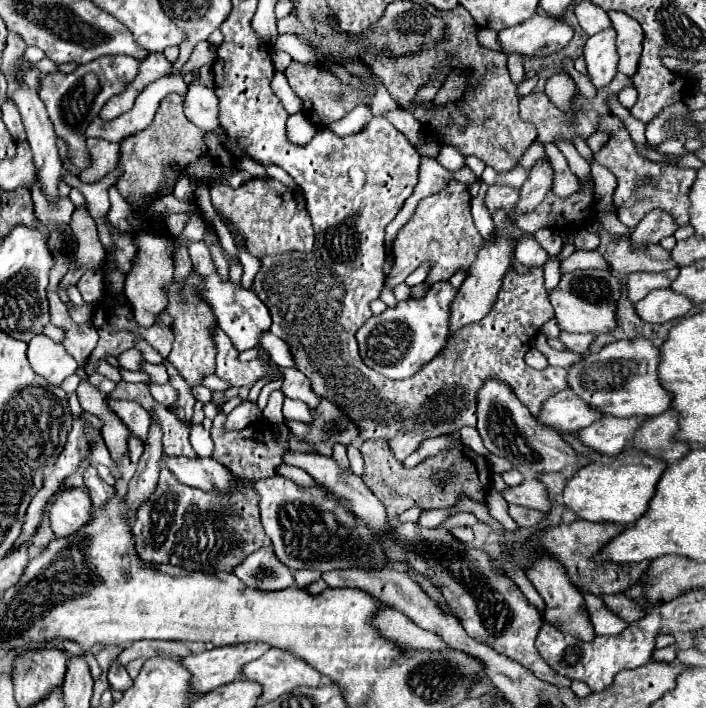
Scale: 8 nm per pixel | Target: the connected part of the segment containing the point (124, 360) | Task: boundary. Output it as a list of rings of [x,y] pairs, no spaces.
[[[130,348],[118,358],[118,362],[124,366],[124,369],[130,371],[138,371],[140,370],[140,366],[142,366],[142,362],[144,362],[144,356],[142,356],[142,352],[140,350],[136,350],[136,348]]]

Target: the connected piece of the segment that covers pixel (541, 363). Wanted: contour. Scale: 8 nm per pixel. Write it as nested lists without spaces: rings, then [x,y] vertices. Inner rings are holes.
[[[530,347],[528,352],[525,355],[525,361],[528,366],[542,370],[548,366],[548,361],[546,356],[544,356],[536,348]]]

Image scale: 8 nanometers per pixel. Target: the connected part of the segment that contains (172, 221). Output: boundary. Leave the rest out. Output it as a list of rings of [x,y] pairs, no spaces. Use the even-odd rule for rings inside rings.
[[[193,210],[189,213],[178,213],[174,215],[170,215],[165,219],[166,225],[168,226],[168,230],[170,231],[170,234],[173,237],[178,237],[178,235],[181,234],[184,227],[186,226],[186,223],[190,217],[190,215],[193,215],[197,212],[197,210]]]

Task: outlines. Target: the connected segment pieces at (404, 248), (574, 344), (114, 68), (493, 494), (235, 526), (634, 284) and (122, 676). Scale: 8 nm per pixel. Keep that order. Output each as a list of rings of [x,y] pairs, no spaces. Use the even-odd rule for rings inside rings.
[[[450,182],[442,192],[420,200],[416,216],[400,228],[394,240],[394,266],[386,275],[385,286],[394,289],[406,280],[422,262],[434,262],[434,268],[428,274],[428,284],[438,280],[448,280],[460,268],[468,270],[476,258],[478,248],[482,246],[482,236],[474,226],[470,214],[470,193],[468,186],[460,182]]]
[[[562,332],[560,340],[568,346],[568,350],[576,352],[576,354],[584,354],[590,346],[590,342],[594,340],[594,334],[572,334],[572,332]]]
[[[100,56],[94,62],[82,64],[78,66],[74,72],[70,74],[44,74],[42,76],[42,84],[40,84],[40,100],[44,102],[48,116],[54,124],[56,136],[64,138],[68,142],[70,148],[70,158],[78,168],[86,168],[90,158],[86,152],[86,140],[82,138],[82,132],[86,130],[86,126],[98,116],[100,108],[116,94],[120,94],[124,90],[124,86],[128,86],[138,72],[138,60],[132,56]]]
[[[491,488],[486,495],[486,506],[491,516],[499,521],[506,530],[515,531],[518,526],[508,515],[508,503],[503,499],[504,497],[497,490]]]
[[[162,470],[156,492],[136,512],[132,536],[144,564],[176,564],[202,572],[232,572],[248,554],[272,544],[260,524],[258,496],[252,488],[240,486],[230,494],[202,492],[170,478],[168,470]]]
[[[678,268],[664,270],[664,272],[634,272],[628,276],[628,282],[626,282],[628,300],[636,302],[654,288],[670,288],[676,276],[678,276]]]
[[[116,662],[110,664],[110,670],[108,670],[108,682],[110,682],[110,688],[120,690],[120,692],[124,692],[124,690],[128,690],[128,688],[132,686],[132,678],[128,676],[126,668],[124,668],[122,664],[116,664]]]

